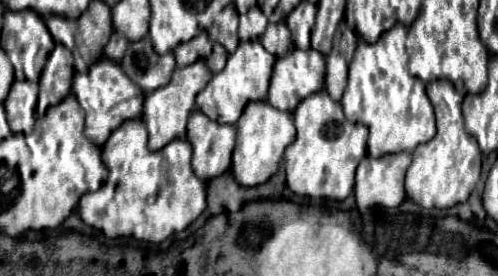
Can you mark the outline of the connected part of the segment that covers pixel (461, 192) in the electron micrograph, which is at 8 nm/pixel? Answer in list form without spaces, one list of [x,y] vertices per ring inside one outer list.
[[[433,80],[427,84],[427,96],[435,108],[437,134],[431,142],[417,146],[413,162],[407,170],[405,192],[407,198],[423,208],[451,208],[455,204],[467,202],[481,174],[481,150],[473,136],[463,128],[461,116],[461,96],[447,80]]]

